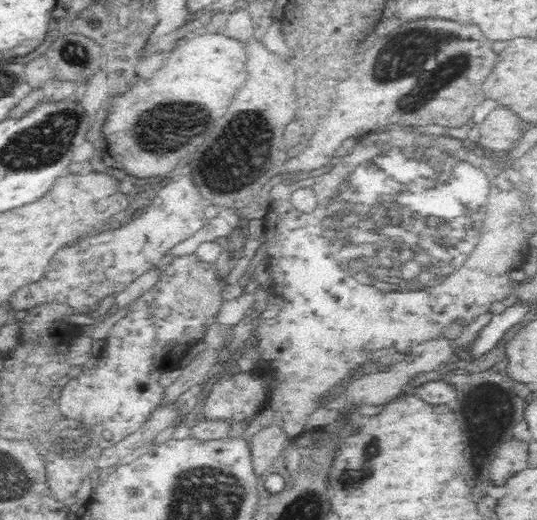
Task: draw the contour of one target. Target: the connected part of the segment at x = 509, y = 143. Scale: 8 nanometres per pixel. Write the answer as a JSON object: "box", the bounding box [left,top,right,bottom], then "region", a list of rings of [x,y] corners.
{"box":[480,107,520,153],"region":[[[497,107],[490,112],[480,123],[481,143],[486,145],[490,149],[499,150],[502,149],[502,153],[506,149],[514,149],[516,143],[520,139],[519,135],[519,122],[520,119],[514,114],[514,109],[506,107]]]}

